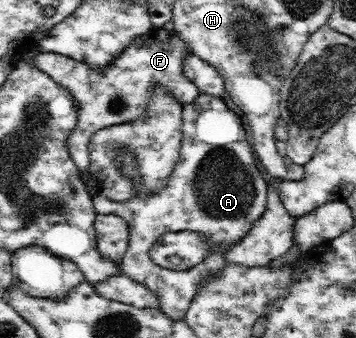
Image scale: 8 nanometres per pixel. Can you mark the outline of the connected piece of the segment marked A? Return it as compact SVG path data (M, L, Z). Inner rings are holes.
M205 93L199 94L191 104L182 106L181 159L177 161L166 185L159 192L142 191L142 176L140 176L136 155L127 150L118 156L115 166L124 177L131 179L135 190L134 195L127 201L111 201L99 193L92 196L97 214L116 214L129 225L129 246L123 256L121 274L147 287L157 297L161 312L173 320L184 320L187 309L201 288L202 280L226 265L225 257L223 257L225 250L233 246L235 242L239 242L253 228L253 224L263 216L267 208L267 182L262 171L257 168L254 150L245 139L245 129L241 120L241 117L227 107L223 98ZM181 230L193 230L205 234L214 249L205 257L205 260L197 263L188 272L172 272L159 267L151 260L149 250L165 232Z

